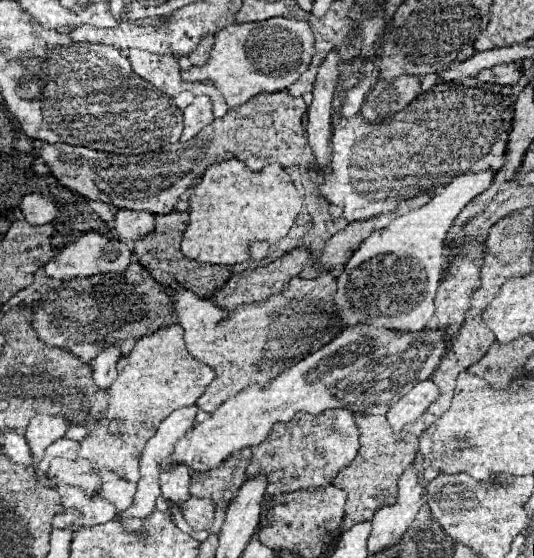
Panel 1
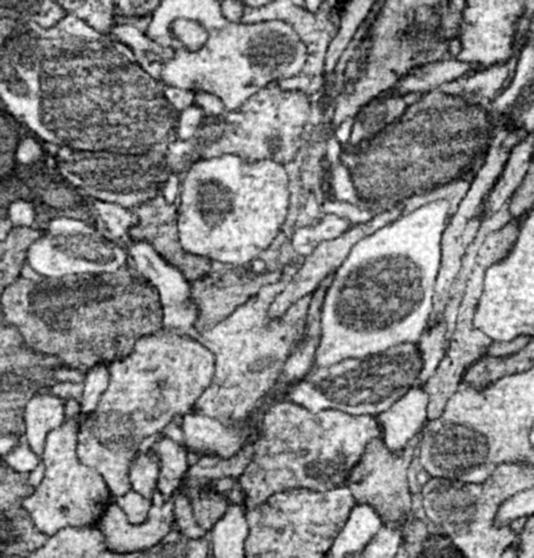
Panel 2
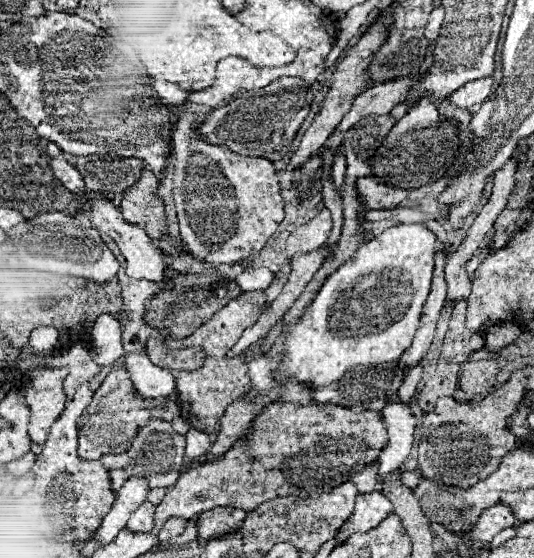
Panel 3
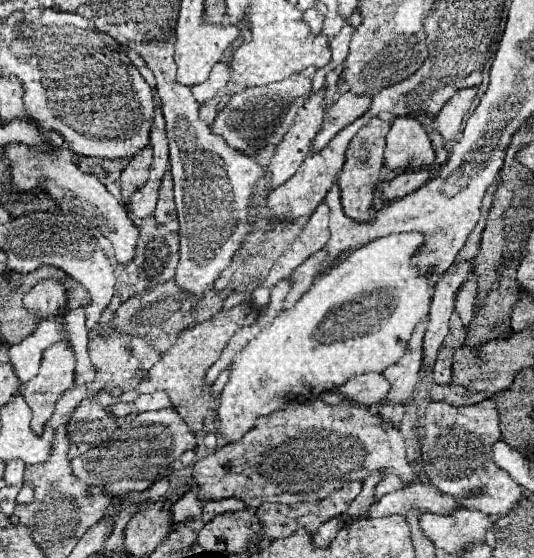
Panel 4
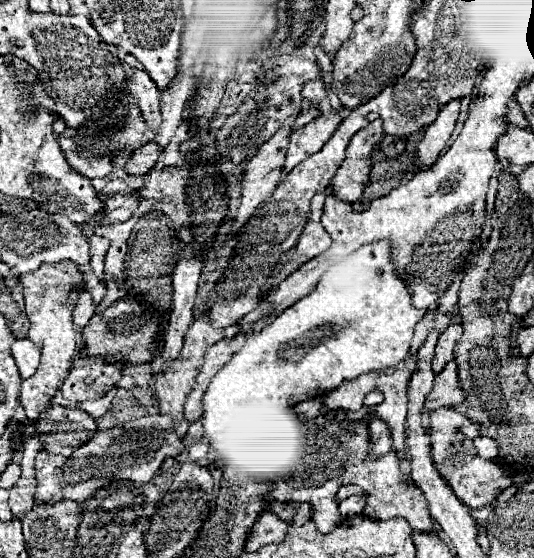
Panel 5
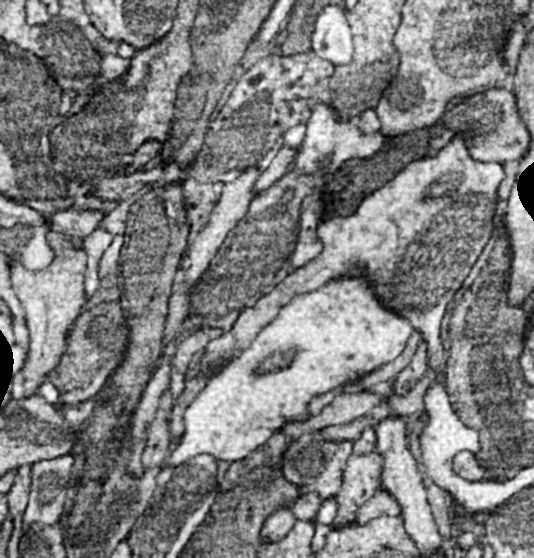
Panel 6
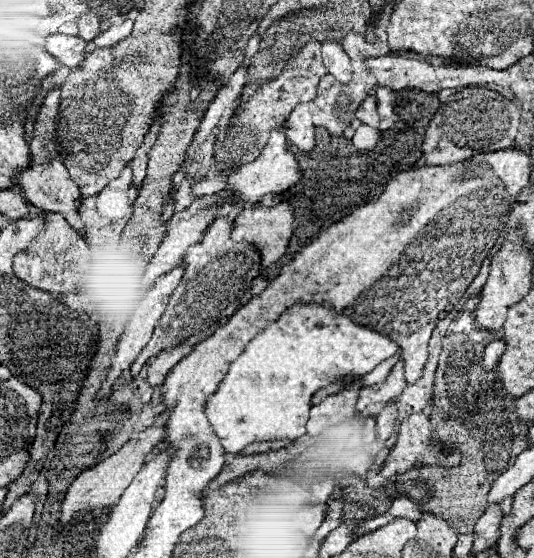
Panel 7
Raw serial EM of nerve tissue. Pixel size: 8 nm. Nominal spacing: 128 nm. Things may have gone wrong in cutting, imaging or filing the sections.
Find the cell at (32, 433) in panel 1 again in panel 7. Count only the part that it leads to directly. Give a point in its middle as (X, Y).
(60, 261)

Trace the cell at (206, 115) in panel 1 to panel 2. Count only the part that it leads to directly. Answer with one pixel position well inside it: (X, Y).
(190, 118)

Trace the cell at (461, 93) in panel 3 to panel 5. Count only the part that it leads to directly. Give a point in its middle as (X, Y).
(430, 149)

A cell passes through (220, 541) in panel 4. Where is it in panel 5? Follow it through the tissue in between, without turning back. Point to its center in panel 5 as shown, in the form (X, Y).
(270, 530)

